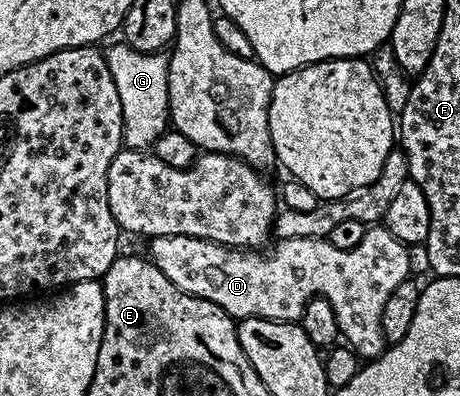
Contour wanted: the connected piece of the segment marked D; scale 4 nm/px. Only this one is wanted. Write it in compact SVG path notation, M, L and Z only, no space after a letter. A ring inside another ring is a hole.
M383 226L366 227L363 234L363 242L359 242L359 246L355 246L351 250L339 250L339 246L331 246L331 242L327 238L320 240L312 240L312 238L291 238L290 240L277 240L272 245L273 252L265 252L269 250L246 250L244 248L229 248L225 244L216 244L210 240L203 238L195 238L194 236L154 236L148 241L149 252L153 264L159 269L172 284L179 286L181 292L186 292L192 296L203 298L207 302L211 302L215 306L223 309L228 316L236 318L238 321L246 320L248 316L258 316L264 320L283 320L286 322L300 321L303 310L307 306L309 300L313 300L316 296L322 296L327 302L331 302L331 310L335 310L335 318L338 320L338 330L343 337L344 343L357 353L362 361L368 362L376 360L382 352L385 351L387 345L383 338L383 305L387 303L387 298L391 298L391 290L395 290L395 286L399 286L399 282L410 279L409 272L409 252L410 249L403 243L399 242L399 238L392 236L390 232Z

